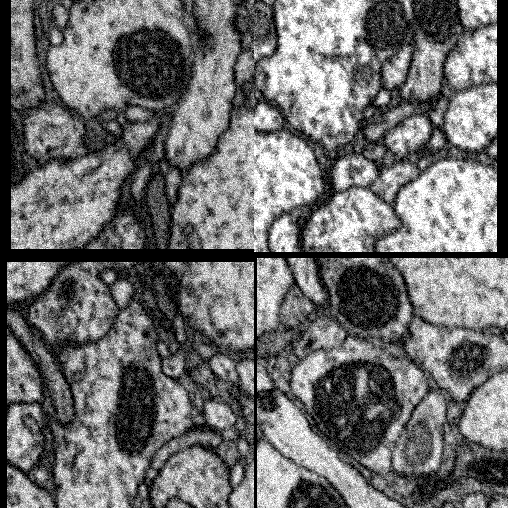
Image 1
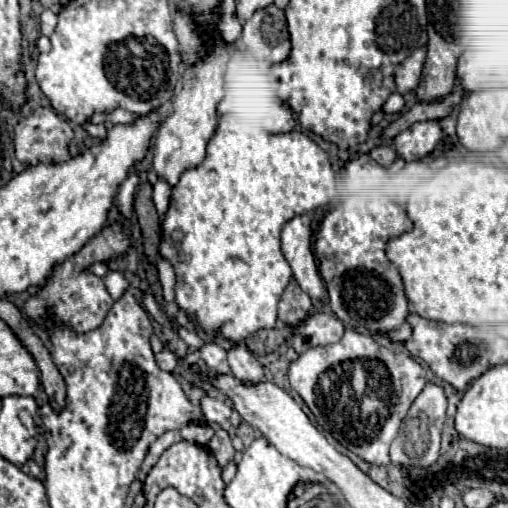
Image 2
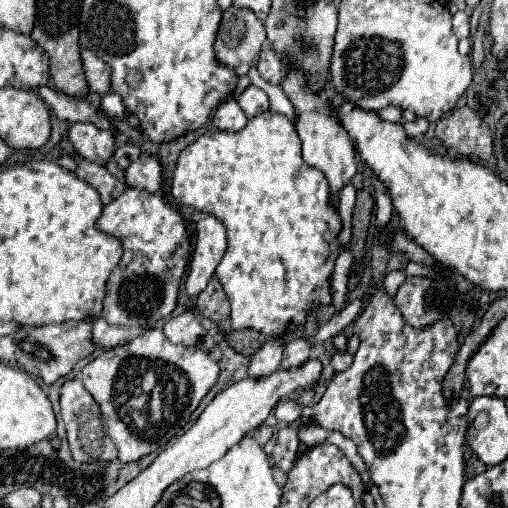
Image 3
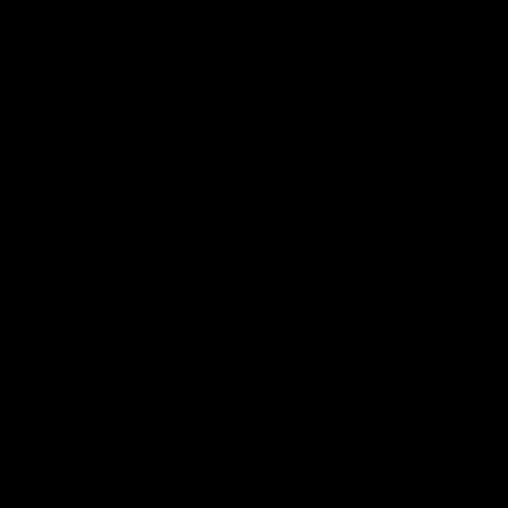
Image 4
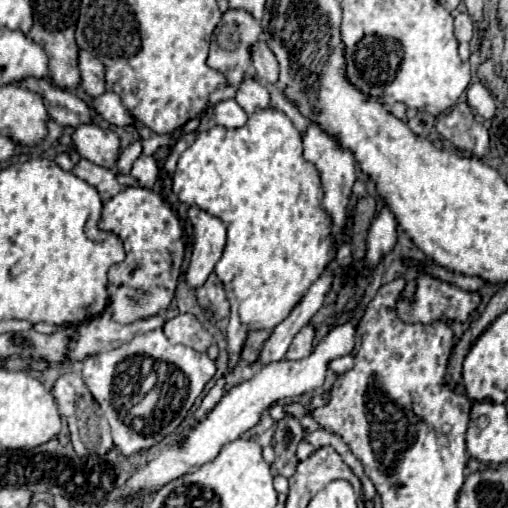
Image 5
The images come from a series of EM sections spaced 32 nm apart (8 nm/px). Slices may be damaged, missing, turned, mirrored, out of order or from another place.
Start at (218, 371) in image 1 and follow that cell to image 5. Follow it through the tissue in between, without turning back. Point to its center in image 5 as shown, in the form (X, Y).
(303, 342)

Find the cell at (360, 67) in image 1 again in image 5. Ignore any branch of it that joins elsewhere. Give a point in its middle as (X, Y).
(151, 32)

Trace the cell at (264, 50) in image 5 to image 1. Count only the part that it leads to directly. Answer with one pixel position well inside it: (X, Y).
(247, 68)

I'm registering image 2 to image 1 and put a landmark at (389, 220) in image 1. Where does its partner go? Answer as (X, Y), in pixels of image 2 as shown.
(401, 223)

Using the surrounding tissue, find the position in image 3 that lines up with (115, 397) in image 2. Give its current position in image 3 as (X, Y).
(392, 397)

